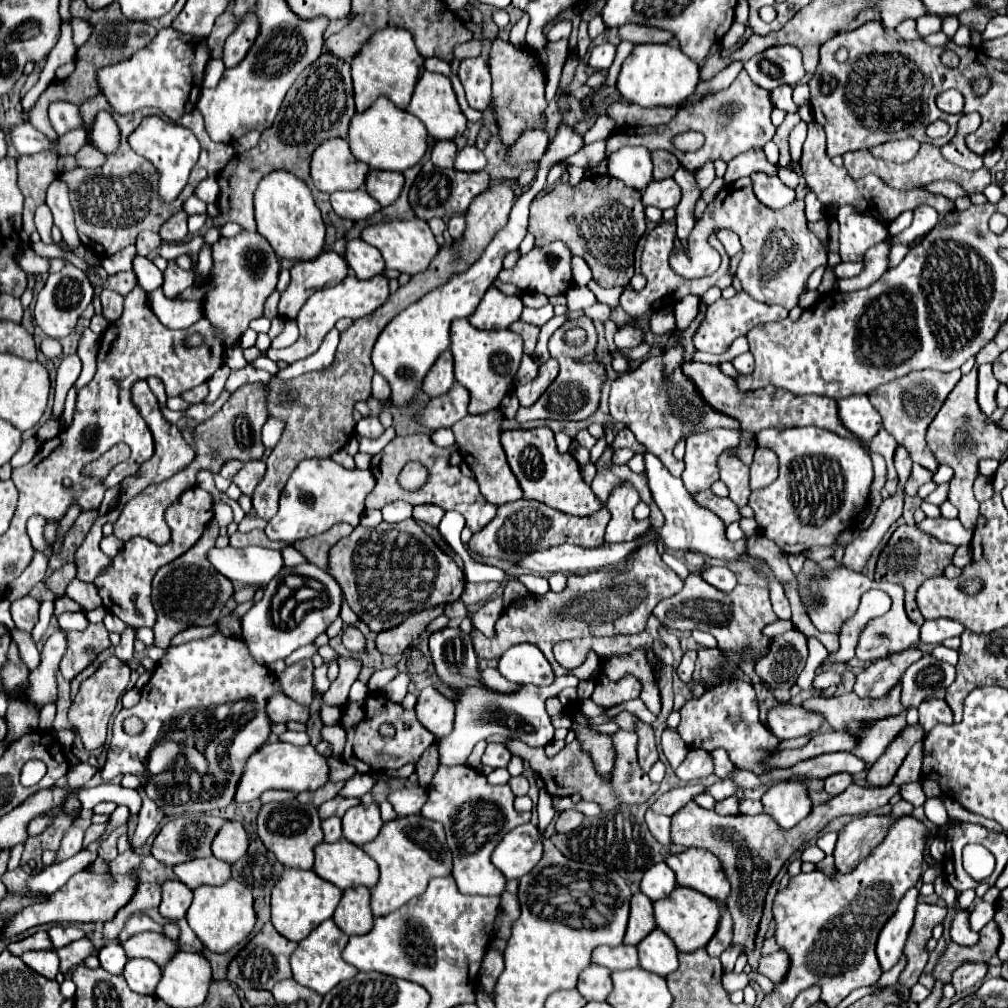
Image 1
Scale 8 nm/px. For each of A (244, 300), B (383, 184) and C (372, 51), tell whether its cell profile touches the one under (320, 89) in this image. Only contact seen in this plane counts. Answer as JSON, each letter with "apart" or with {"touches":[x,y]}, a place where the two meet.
{"A":{"touches":[249,230]},"B":"apart","C":{"touches":[352,89]}}

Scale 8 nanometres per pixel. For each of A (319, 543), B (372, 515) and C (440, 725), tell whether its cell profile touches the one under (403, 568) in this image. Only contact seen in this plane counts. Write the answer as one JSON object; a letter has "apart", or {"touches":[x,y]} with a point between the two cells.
{"A":{"touches":[333,545]},"B":{"touches":[368,526]},"C":"apart"}

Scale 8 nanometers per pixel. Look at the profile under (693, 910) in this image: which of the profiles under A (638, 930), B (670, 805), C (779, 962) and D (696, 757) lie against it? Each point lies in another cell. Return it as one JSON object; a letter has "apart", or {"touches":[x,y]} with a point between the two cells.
{"A":{"touches":[653,915]},"B":"apart","C":"apart","D":"apart"}

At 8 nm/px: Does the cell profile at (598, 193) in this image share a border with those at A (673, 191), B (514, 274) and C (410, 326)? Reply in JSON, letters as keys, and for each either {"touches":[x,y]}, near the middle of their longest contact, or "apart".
{"A":{"touches":[641,199]},"B":{"touches":[557,239]},"C":{"touches":[529,215]}}

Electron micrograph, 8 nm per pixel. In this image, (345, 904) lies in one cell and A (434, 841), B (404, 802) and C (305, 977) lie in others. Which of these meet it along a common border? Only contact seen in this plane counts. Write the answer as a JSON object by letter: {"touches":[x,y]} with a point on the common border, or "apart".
{"A":{"touches":[370,904]},"B":"apart","C":{"touches":[339,928]}}

